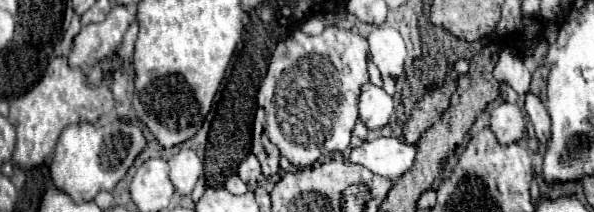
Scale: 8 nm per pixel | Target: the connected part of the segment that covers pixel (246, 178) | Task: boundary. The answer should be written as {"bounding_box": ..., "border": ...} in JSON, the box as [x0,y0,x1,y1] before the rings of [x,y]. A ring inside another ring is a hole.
{"bounding_box":[237,155,263,187],"border":[[[247,155],[247,157],[243,159],[243,163],[239,165],[239,169],[237,169],[237,175],[239,175],[241,181],[247,183],[249,187],[261,183],[261,181],[263,181],[263,175],[261,175],[261,165],[259,165],[257,157],[255,157],[255,155]]]}

